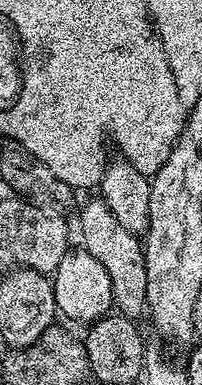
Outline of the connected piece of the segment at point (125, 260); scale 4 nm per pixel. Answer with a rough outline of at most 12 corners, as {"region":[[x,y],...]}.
{"region":[[104,199],[81,211],[80,246],[111,277],[113,307],[146,310],[145,248]]}

